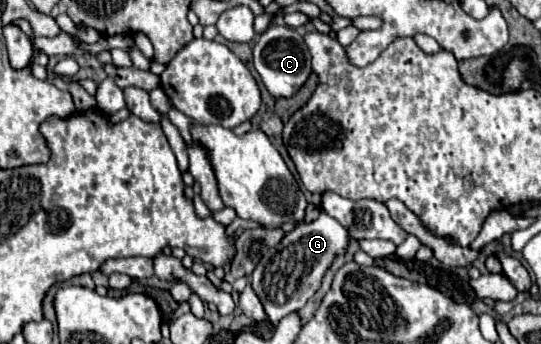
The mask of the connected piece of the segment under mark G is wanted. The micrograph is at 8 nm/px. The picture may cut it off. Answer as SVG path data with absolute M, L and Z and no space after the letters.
M320 213L314 221L296 223L292 231L288 231L282 241L268 249L254 273L250 275L250 283L258 299L262 301L268 319L276 325L282 317L292 311L298 311L306 305L306 301L320 289L326 271L332 267L336 257L344 255L350 243L350 233L328 213Z

